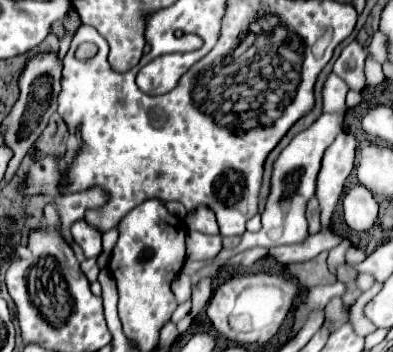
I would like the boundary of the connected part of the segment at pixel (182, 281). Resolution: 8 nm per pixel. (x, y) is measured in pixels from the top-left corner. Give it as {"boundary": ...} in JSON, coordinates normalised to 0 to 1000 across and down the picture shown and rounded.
{"boundary":[[[455,778],[450,795],[440,801],[440,835],[455,858],[471,858],[486,841],[486,795],[471,778]]]}

